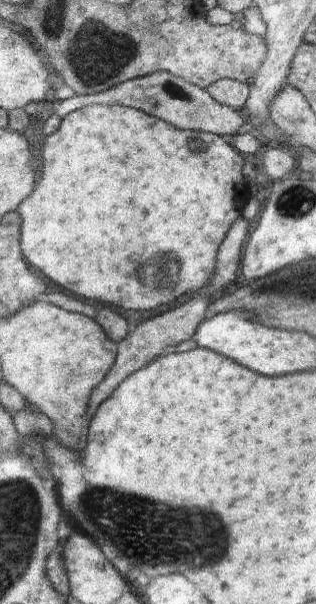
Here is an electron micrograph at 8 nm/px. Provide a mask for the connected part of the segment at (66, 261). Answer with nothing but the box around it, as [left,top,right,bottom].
[17,105,246,310]

